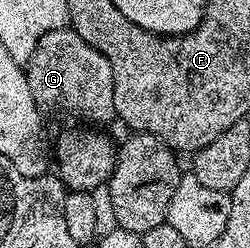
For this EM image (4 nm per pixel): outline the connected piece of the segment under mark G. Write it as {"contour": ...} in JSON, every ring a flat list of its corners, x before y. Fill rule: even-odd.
{"contour":[[66,26,59,30,51,30,39,38,35,50,31,54,29,63,25,68,25,77,31,86,31,98,35,100,38,108,46,117,70,116,70,121,80,122,85,126,105,126,101,124,114,123,117,111,115,110,115,86,111,74,111,62,95,50,95,46,87,46,79,34]]}

